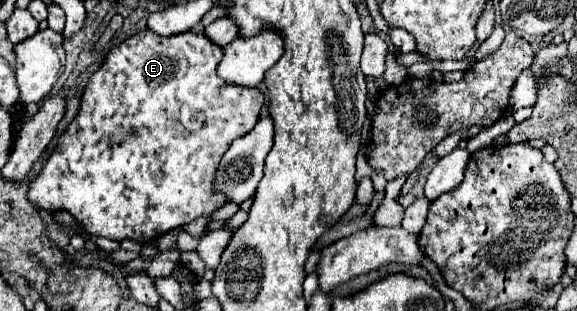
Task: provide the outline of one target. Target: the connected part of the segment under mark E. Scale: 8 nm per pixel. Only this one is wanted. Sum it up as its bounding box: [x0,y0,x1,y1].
[29,30,263,244]

